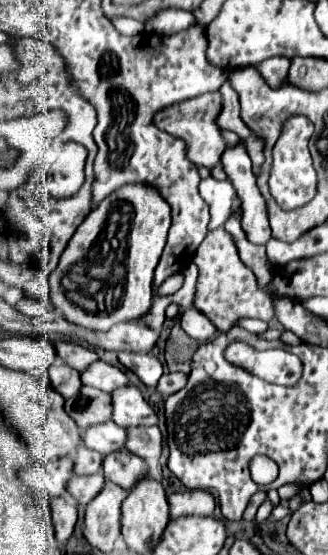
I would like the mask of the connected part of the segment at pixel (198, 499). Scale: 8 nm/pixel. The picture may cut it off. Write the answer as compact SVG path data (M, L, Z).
M207 490L175 492L169 498L171 516L211 516L215 510L215 498Z

